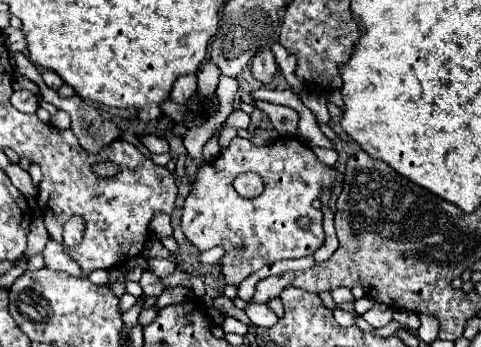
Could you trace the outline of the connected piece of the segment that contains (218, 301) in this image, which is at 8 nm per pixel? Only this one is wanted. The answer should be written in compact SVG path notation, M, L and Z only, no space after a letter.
M224 295L214 299L212 308L222 312L226 316L234 317L236 320L244 322L244 324L250 324L246 312L240 310L240 308L236 308L232 300Z

